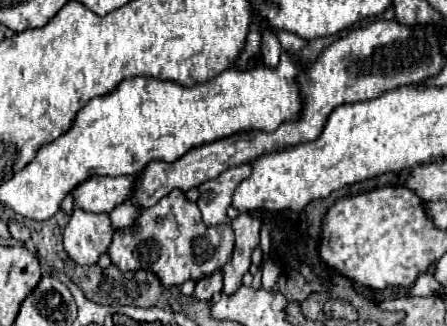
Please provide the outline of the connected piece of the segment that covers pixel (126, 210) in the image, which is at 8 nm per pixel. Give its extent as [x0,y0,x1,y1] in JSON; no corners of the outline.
[109,201,141,229]

